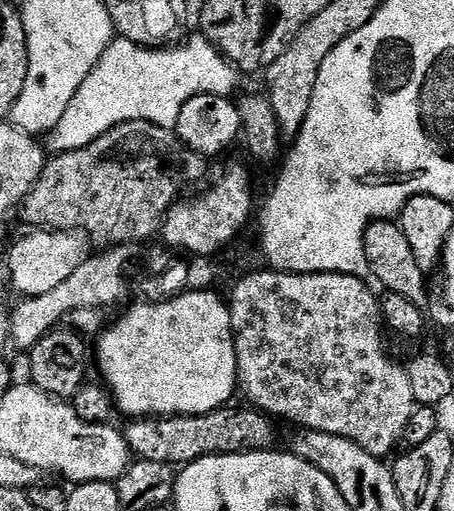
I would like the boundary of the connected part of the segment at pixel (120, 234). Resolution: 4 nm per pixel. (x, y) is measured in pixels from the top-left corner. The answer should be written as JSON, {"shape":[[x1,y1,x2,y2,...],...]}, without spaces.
{"shape":[[129,121,100,135,100,139,88,143,88,147,51,156,40,179,36,179,32,191,22,202,20,217,30,227,38,229,53,227,58,231,85,231,95,246,102,245,98,247,139,243,161,230,166,212,187,192,185,189,189,185,207,180,206,165,207,158,190,150,173,129,147,121]]}

